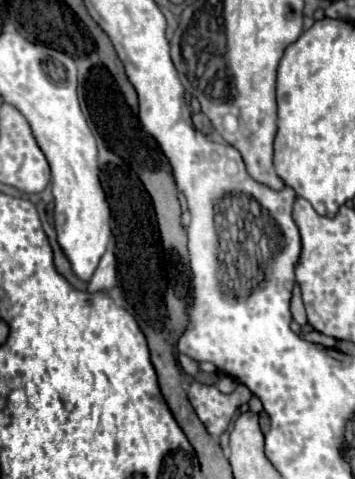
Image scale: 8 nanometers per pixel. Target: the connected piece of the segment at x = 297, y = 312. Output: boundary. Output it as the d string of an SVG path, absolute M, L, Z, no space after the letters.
M294 285L294 291L292 291L290 313L292 313L292 319L294 319L298 325L306 325L306 311L304 311L304 305L302 305L302 297L300 297L298 285Z

